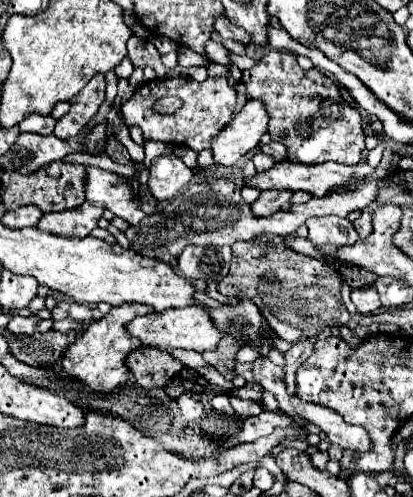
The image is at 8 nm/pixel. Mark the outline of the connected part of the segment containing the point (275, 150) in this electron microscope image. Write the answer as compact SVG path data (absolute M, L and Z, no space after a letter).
M272 141L268 145L260 145L260 151L266 153L266 155L272 155L278 163L286 159L286 149L282 147L282 143L276 143L276 141Z

